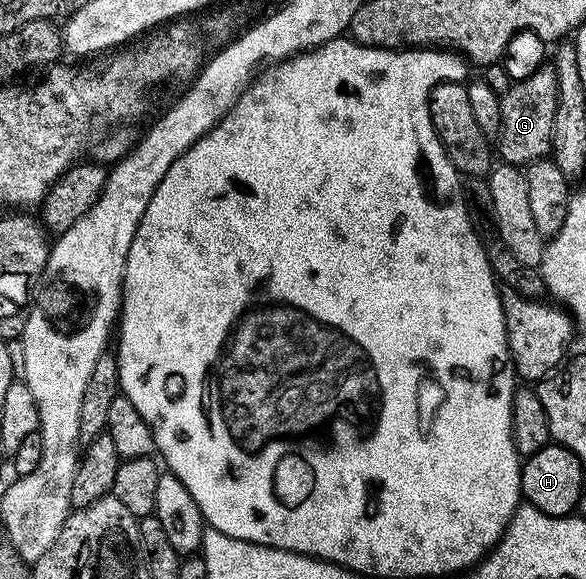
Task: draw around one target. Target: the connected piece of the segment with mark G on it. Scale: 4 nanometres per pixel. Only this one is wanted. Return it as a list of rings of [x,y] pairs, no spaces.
[[[546,63],[534,71],[530,79],[513,81],[512,86],[500,98],[500,132],[494,141],[499,160],[503,164],[527,167],[551,154],[554,111],[557,105],[558,79],[551,64]]]

